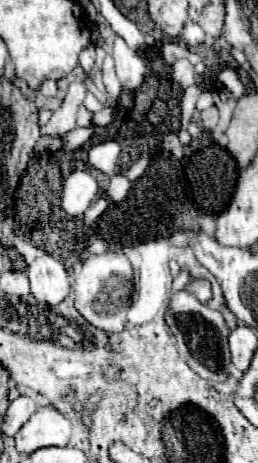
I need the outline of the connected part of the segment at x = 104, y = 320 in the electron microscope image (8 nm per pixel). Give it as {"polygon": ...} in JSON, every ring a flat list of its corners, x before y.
{"polygon":[[106,251,102,255,90,255,76,279,76,309,78,313,98,329,122,331,126,325,126,313,132,293,132,265,124,253]]}

